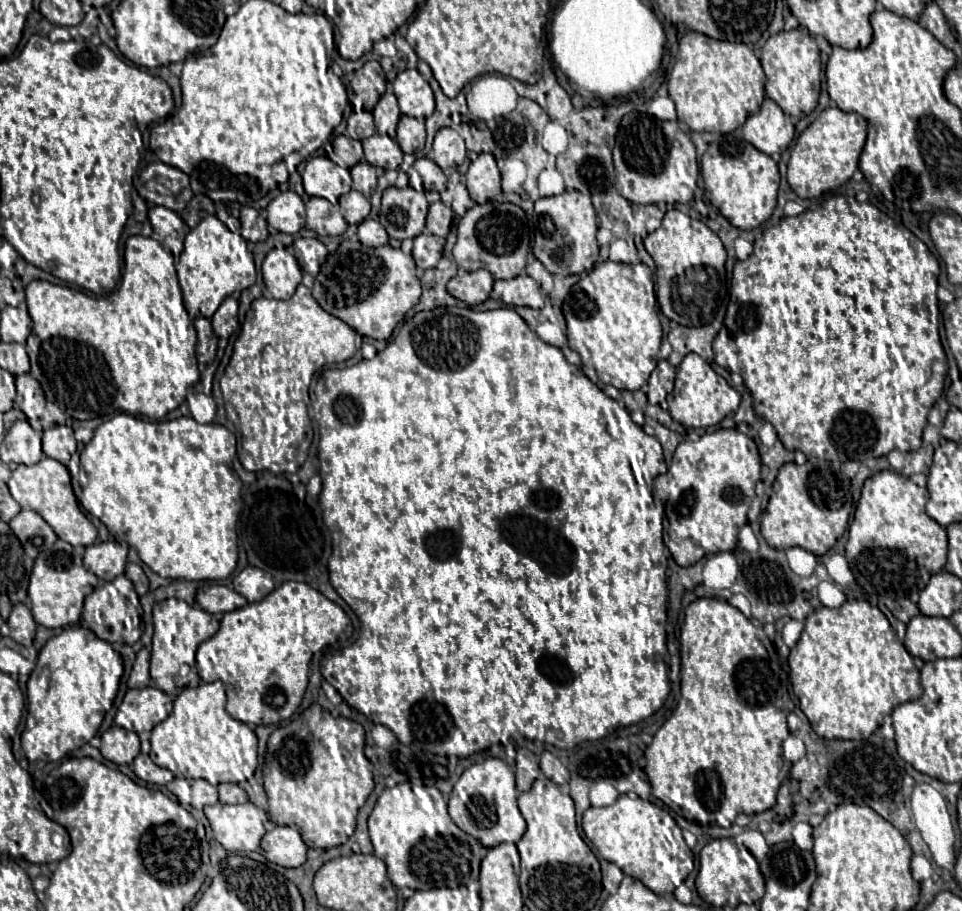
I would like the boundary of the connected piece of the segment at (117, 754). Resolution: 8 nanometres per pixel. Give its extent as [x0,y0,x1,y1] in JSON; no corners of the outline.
[101,726,139,764]

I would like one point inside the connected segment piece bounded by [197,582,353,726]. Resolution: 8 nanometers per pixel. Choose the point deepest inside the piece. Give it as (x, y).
(262, 652)

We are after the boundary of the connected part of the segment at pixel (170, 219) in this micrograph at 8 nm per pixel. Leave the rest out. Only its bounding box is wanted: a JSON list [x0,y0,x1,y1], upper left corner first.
[149,206,187,258]

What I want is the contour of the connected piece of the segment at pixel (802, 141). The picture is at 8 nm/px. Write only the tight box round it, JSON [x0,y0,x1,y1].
[787,108,867,198]

